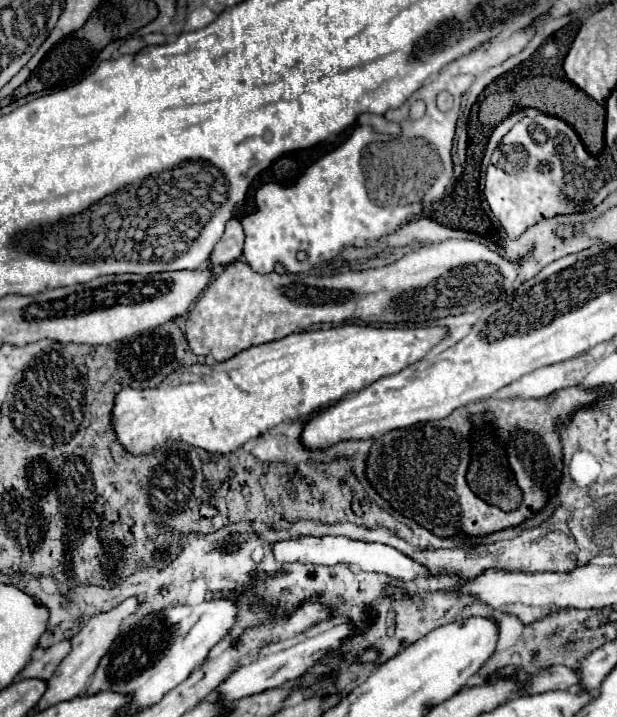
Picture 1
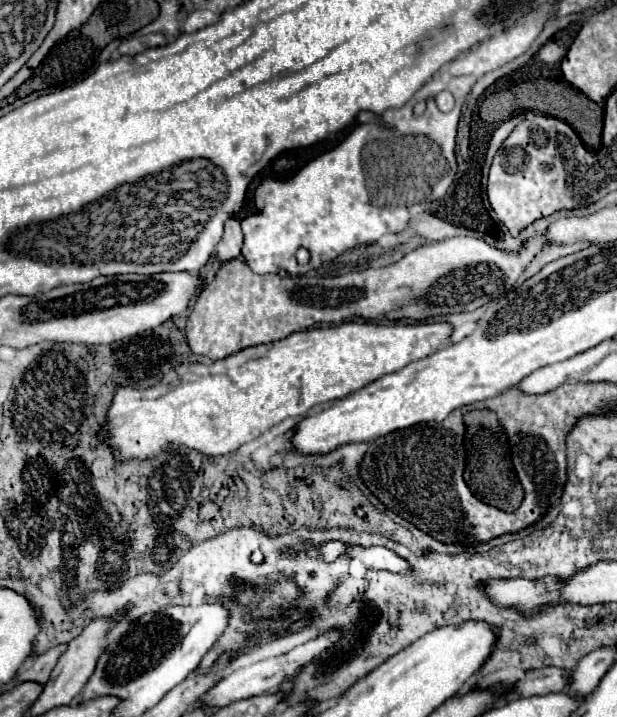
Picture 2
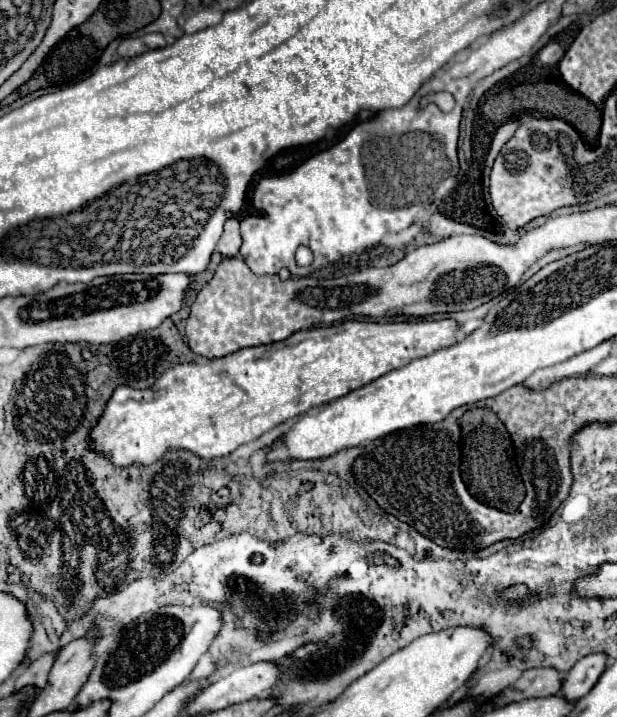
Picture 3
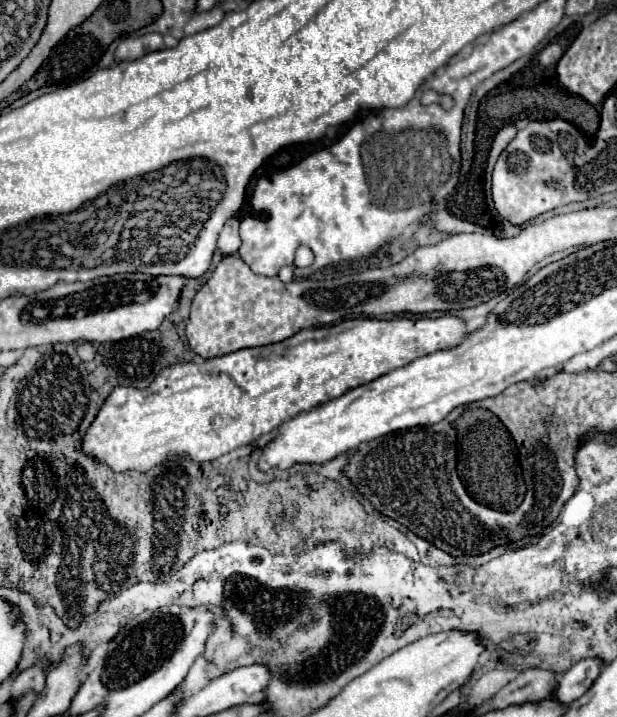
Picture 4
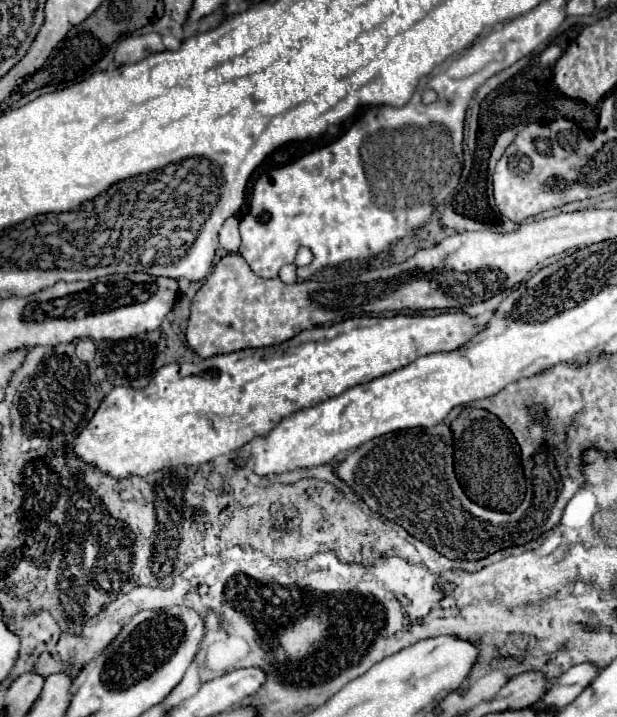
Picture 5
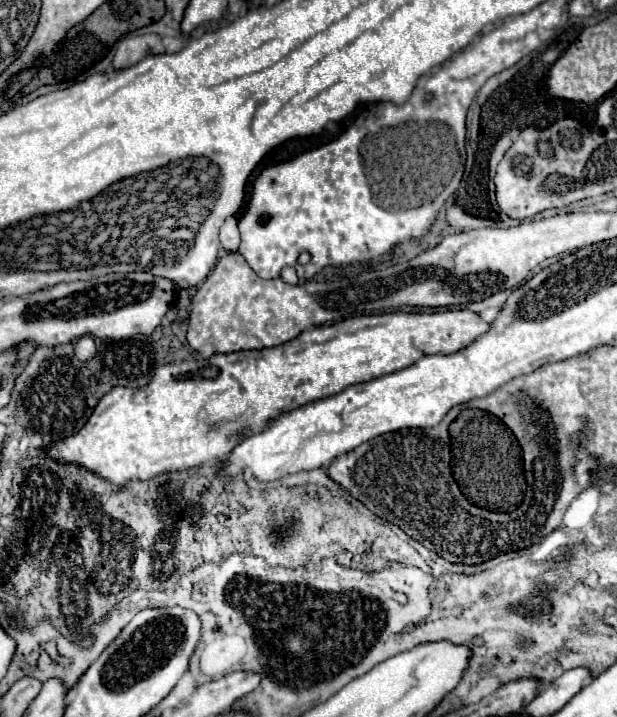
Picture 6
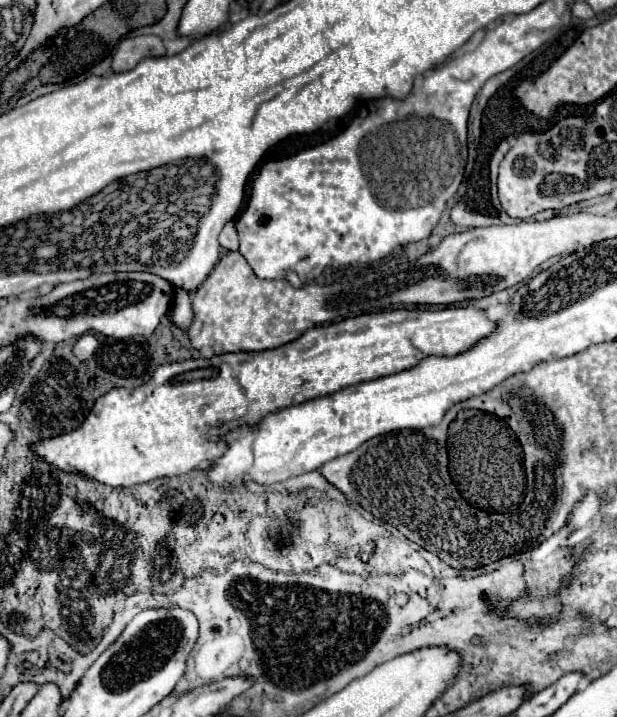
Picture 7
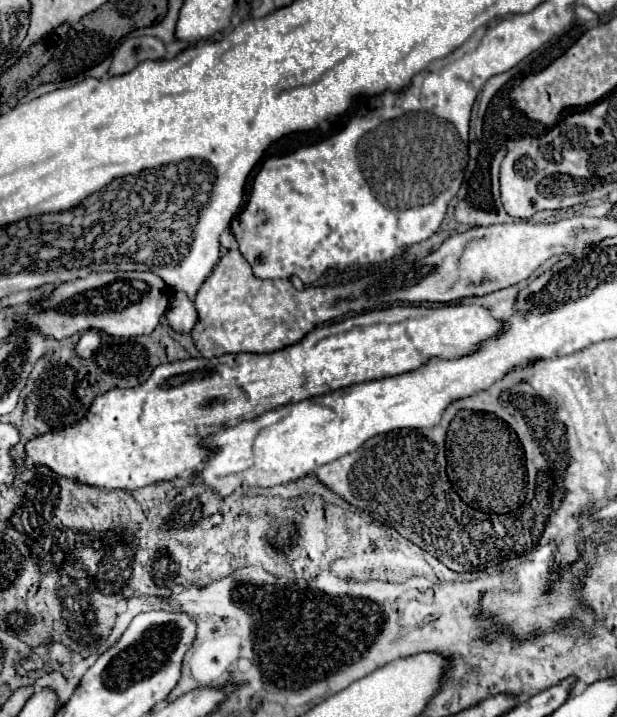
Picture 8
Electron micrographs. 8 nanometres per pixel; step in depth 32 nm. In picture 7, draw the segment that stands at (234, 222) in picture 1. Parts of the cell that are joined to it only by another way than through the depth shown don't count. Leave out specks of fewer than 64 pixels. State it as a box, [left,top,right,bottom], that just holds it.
[220,220,238,250]

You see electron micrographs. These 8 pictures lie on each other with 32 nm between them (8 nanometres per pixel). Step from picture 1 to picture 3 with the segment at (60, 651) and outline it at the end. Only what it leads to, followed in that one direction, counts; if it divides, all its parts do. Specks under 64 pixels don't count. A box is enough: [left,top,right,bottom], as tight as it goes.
[14,654,56,692]

